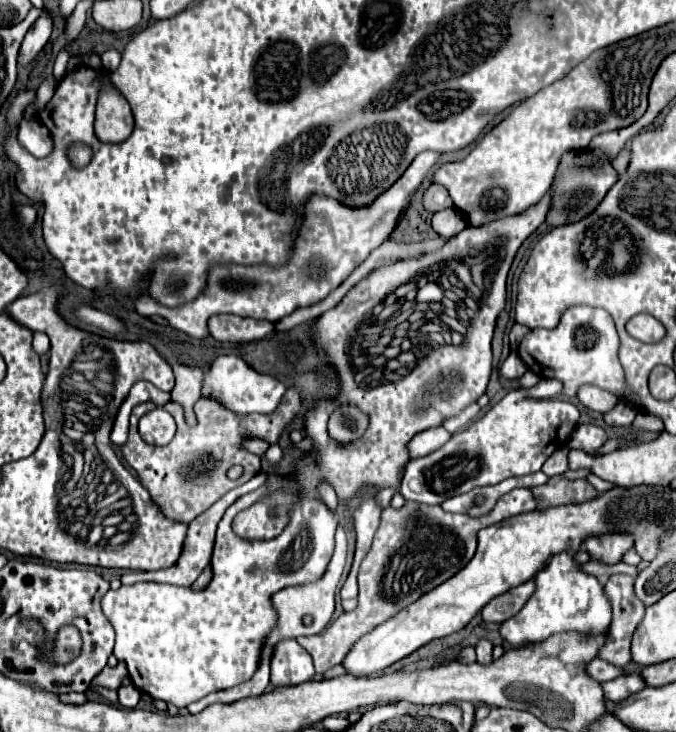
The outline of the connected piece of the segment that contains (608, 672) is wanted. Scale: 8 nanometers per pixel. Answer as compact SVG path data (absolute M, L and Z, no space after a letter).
M595 657L595 659L587 665L587 673L589 673L593 679L597 679L599 683L603 683L603 681L621 677L621 675L625 675L627 671L625 671L623 667L611 665L609 661L605 661L605 659L601 659L601 657Z

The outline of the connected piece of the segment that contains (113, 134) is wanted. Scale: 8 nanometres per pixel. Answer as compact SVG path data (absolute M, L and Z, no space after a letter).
M103 87L97 101L95 135L105 143L125 141L133 131L133 113L129 103L111 87Z

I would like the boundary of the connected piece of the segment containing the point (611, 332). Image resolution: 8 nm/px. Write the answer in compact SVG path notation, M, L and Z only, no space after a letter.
M589 305L569 307L569 311L565 311L561 315L561 321L559 321L559 325L555 329L533 329L523 339L523 343L519 347L519 355L527 363L527 367L531 371L535 367L541 377L555 377L555 379L559 379L563 383L563 395L567 395L567 397L573 397L581 385L591 383L591 385L597 385L597 387L617 395L619 401L623 401L623 403L633 403L633 397L629 395L629 389L625 387L625 373L623 373L621 363L619 363L617 351L619 351L619 335L615 331L613 317L605 309L589 307Z

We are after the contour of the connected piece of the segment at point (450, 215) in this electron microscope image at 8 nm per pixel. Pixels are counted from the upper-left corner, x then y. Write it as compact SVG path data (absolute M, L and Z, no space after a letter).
M453 207L441 209L432 217L432 227L435 229L435 233L445 239L461 233L461 229L465 229L465 225L467 225L465 217L459 211L455 211Z

